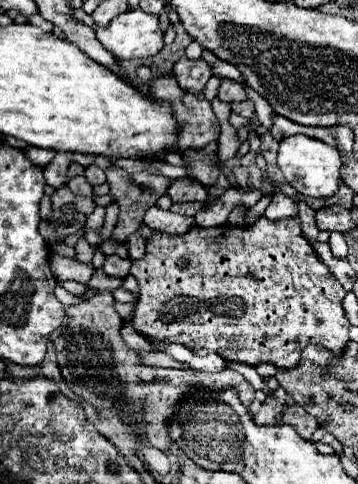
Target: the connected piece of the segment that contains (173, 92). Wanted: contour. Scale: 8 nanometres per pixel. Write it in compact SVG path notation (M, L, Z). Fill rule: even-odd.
M173 75L169 77L161 77L161 79L155 79L155 83L151 85L151 95L163 103L169 103L171 105L171 111L173 111L173 117L179 125L179 131L177 131L177 145L179 149L199 149L199 147L205 147L209 143L215 143L219 139L219 121L211 109L211 103L199 95L191 95L191 93L183 93L177 85L177 81L173 79Z

